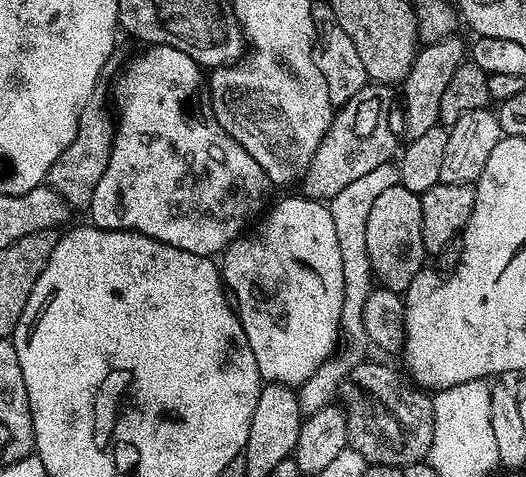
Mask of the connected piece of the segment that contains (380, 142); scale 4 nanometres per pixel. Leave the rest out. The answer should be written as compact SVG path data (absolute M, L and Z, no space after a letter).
M369 81L358 93L354 93L354 97L350 97L350 101L346 101L344 107L339 108L333 114L332 128L328 130L326 137L318 145L308 170L302 176L302 184L304 183L302 191L307 198L330 201L335 195L342 193L342 189L346 189L346 185L351 185L353 181L358 181L358 177L378 169L378 165L393 162L394 156L398 151L398 146L396 147L396 131L398 135L402 127L401 112L399 110L392 111L392 106L395 103L397 106L398 103L398 95L397 92L395 95L394 91L391 86L384 83Z

